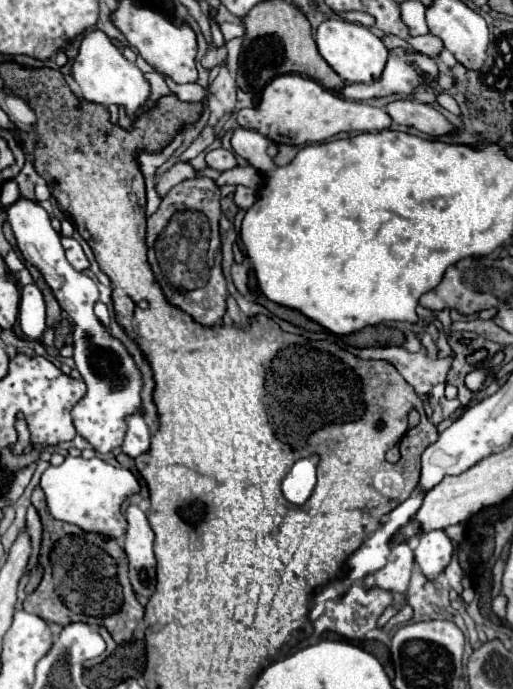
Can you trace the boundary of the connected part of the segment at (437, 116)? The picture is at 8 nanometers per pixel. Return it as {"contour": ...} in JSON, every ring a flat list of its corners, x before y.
{"contour":[[394,101,386,107,386,111,394,119,394,123,406,125,406,127,416,127,418,131,422,131,430,137,454,133,454,125,442,113,438,113,434,107,422,105,418,101]]}

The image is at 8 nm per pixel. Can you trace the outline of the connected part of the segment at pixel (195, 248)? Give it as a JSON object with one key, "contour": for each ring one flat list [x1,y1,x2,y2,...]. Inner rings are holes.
{"contour":[[194,177,194,179,178,183,176,187,172,187,166,193,158,211,148,217,146,243,152,245,152,259,154,259,156,271,158,271,156,277,164,291,164,297,170,305,188,313,202,327,218,325,218,323,222,323,222,319,226,315,226,297,228,295,226,295,226,281,224,281,224,275,220,269,222,253,220,253,218,219,220,219,220,189,208,177]]}

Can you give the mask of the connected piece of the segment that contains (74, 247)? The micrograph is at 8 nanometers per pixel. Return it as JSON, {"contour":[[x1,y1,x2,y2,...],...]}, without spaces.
{"contour":[[62,237,62,247,66,249,66,259,70,261,70,265,76,269,76,271,84,271,90,267,80,243,74,239,74,237]]}

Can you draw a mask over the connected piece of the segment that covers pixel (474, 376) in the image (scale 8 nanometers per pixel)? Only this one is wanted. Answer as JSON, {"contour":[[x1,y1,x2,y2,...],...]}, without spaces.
{"contour":[[482,366,476,367,465,377,465,384,471,391,478,391,484,382,485,376,485,369]]}

